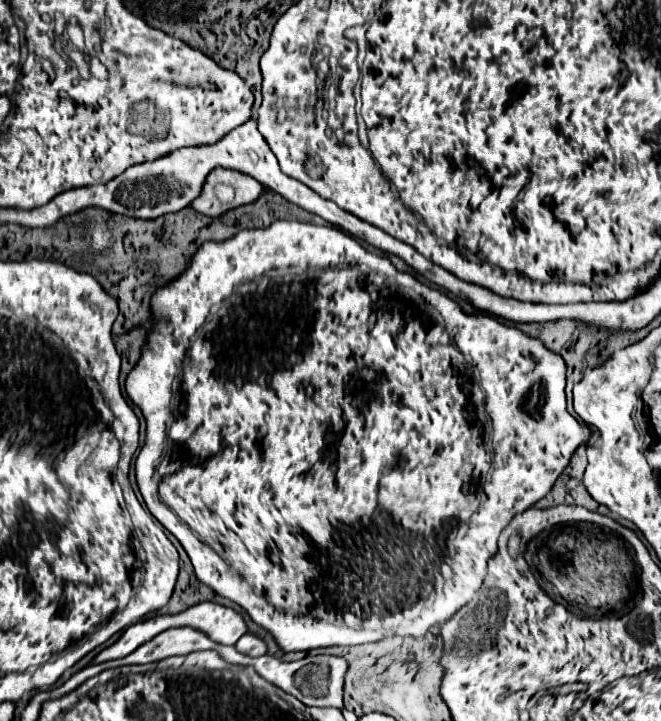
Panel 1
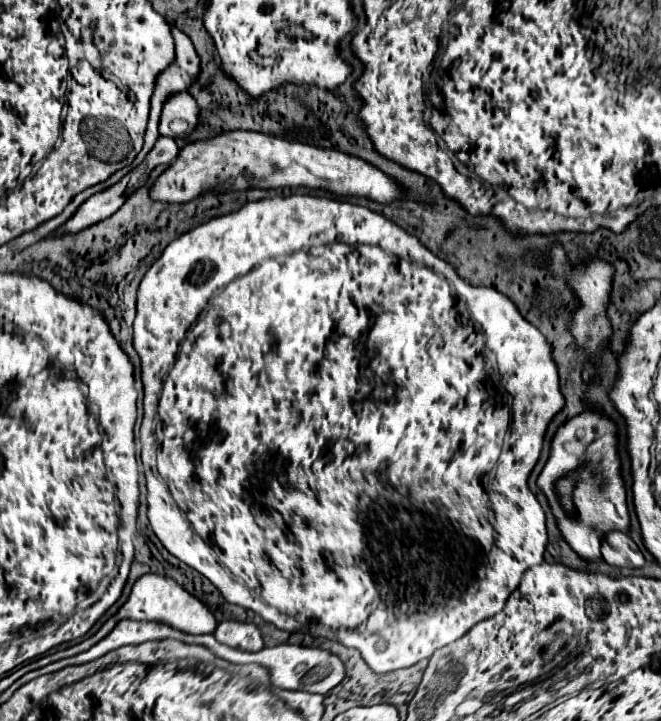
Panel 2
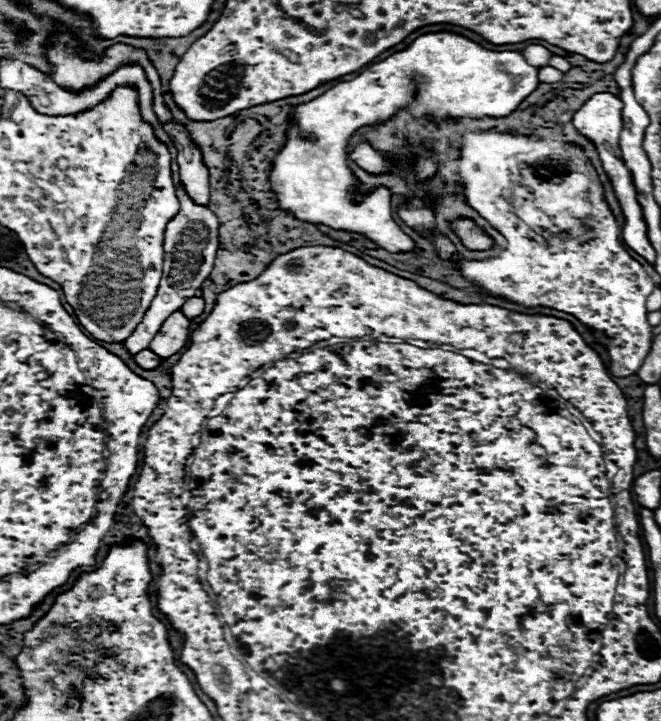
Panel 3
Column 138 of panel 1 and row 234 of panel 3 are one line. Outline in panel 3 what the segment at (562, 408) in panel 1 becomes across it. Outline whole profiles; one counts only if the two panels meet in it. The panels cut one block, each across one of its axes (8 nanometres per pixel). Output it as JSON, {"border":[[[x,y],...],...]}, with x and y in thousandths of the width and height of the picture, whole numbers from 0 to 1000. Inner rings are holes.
{"border":[[[651,44],[651,47],[638,47],[638,50],[632,50],[623,61],[617,61],[611,69],[605,69],[605,72],[599,72],[599,75],[593,75],[593,78],[587,78],[587,80],[578,83],[578,86],[569,86],[569,89],[560,89],[560,92],[548,94],[548,100],[545,100],[539,108],[523,111],[523,114],[511,114],[508,119],[502,119],[499,125],[493,125],[490,130],[484,130],[478,139],[469,139],[466,144],[448,144],[448,147],[442,150],[442,155],[439,155],[442,172],[439,172],[439,180],[436,180],[436,194],[433,194],[430,205],[424,205],[424,211],[418,211],[415,222],[411,222],[411,244],[405,247],[405,250],[411,250],[411,266],[418,266],[418,277],[424,277],[424,288],[442,294],[451,305],[466,305],[469,311],[490,311],[490,313],[499,313],[499,316],[505,316],[505,319],[520,319],[520,322],[548,325],[548,327],[560,330],[563,336],[569,336],[575,344],[581,344],[581,347],[587,347],[587,350],[599,350],[599,352],[602,352],[602,350],[623,350],[623,347],[629,347],[629,336],[626,336],[617,325],[608,322],[608,316],[599,311],[599,305],[596,305],[596,300],[593,300],[593,266],[590,266],[590,261],[572,258],[569,264],[551,269],[545,280],[536,280],[536,277],[533,277],[533,264],[545,258],[545,250],[530,239],[530,233],[526,233],[526,227],[523,227],[523,219],[526,219],[526,194],[530,194],[530,189],[533,189],[542,178],[548,178],[548,175],[566,175],[566,172],[575,172],[575,169],[581,169],[581,166],[590,166],[590,164],[593,164],[596,158],[602,158],[605,153],[617,153],[629,166],[648,164],[648,175],[654,175],[654,178],[660,178],[660,180],[666,180],[666,172],[669,172],[672,166],[693,166],[693,164],[705,164],[705,161],[711,161],[711,164],[762,164],[762,161],[775,158],[775,155],[787,147],[787,141],[790,141],[796,133],[802,133],[802,130],[814,122],[814,117],[817,117],[817,111],[814,111],[814,94],[802,92],[802,89],[796,86],[796,80],[790,78],[790,72],[772,72],[772,69],[766,69],[766,72],[747,72],[747,69],[735,69],[732,64],[726,64],[726,61],[720,61],[720,58],[714,58],[714,55],[702,53],[702,50],[696,50],[696,47],[690,47],[690,44]],[[700,301],[684,305],[681,316],[684,325],[690,325],[696,330],[699,341],[708,347],[726,347],[729,350],[729,347],[738,347],[747,341],[747,330],[741,325],[735,325],[732,316],[726,316],[717,302]]]}

